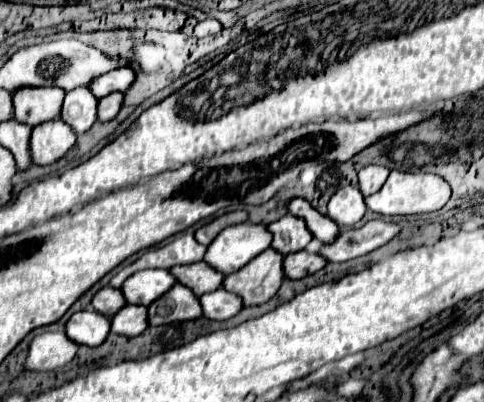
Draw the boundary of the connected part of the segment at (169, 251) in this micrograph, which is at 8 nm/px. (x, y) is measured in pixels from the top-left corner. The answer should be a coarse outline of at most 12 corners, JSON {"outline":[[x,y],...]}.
{"outline":[[179,233],[123,267],[111,287],[141,269],[169,269],[203,261],[207,247]]}

